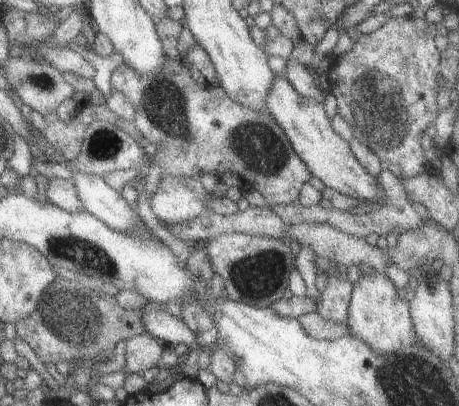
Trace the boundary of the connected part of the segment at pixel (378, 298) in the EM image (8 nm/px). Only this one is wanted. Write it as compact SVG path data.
M381 272L361 274L359 280L353 284L351 298L349 298L349 312L347 312L347 326L351 336L363 340L371 346L373 352L379 356L399 352L403 346L413 346L417 342L417 334L413 328L413 320L409 316L409 302L395 294L395 286L389 278Z

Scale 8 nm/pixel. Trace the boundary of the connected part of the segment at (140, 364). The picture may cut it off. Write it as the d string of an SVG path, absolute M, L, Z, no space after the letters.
M143 332L139 336L131 336L125 342L125 370L127 374L143 374L153 368L159 360L161 350L165 348L161 340Z

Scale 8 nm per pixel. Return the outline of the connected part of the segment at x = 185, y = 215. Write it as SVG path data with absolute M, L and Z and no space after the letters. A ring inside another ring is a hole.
M163 176L161 182L157 184L155 192L153 192L147 200L149 200L149 204L151 204L151 212L155 214L155 218L169 228L169 226L179 226L179 224L185 224L185 222L197 218L197 216L207 208L209 192L203 190L203 186L199 184L197 178Z

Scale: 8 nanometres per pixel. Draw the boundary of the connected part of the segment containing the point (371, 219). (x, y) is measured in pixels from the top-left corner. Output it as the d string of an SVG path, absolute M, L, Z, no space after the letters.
M381 170L377 174L377 184L379 188L383 190L383 200L379 202L379 206L373 206L371 212L363 212L363 214L351 214L351 212L343 212L343 210L335 210L335 208L321 208L319 204L315 206L301 206L297 202L291 202L291 204L281 204L281 206L273 206L271 210L281 218L281 222L287 226L287 228L293 228L297 224L329 224L333 226L335 230L343 232L343 234L349 234L349 236L357 236L357 238L365 238L367 234L375 232L379 234L381 238L389 236L389 234L403 234L403 232L415 232L415 230L421 230L425 226L425 220L415 212L415 208L411 206L411 202L407 200L407 192L403 188L403 182L401 178L395 178L395 174L387 172L387 170Z

